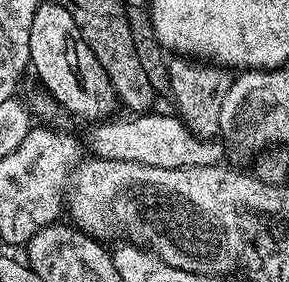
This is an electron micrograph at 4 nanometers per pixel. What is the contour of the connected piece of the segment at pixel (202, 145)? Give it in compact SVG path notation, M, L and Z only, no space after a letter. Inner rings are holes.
M147 112L137 116L125 116L119 122L102 120L94 130L94 143L89 153L104 160L124 160L136 164L148 164L152 168L176 168L185 166L216 166L223 161L223 147L214 140L203 140L188 129L181 118L170 114Z

